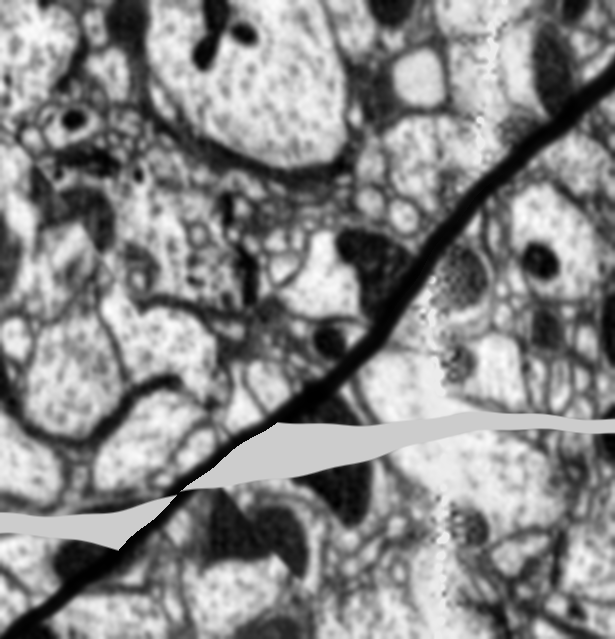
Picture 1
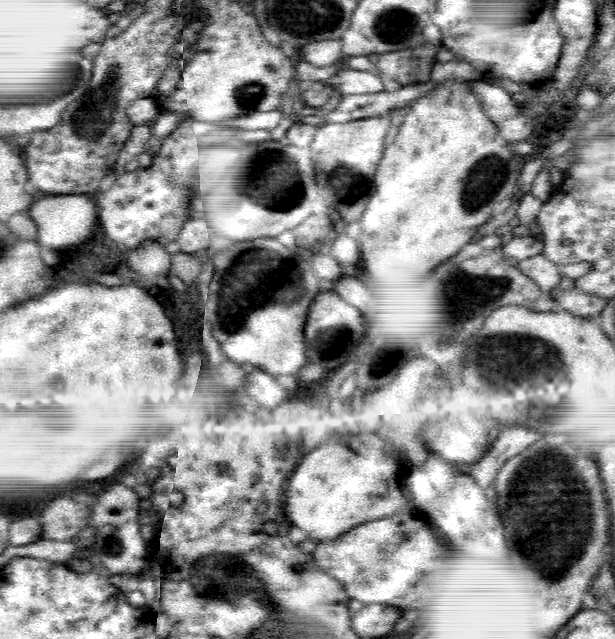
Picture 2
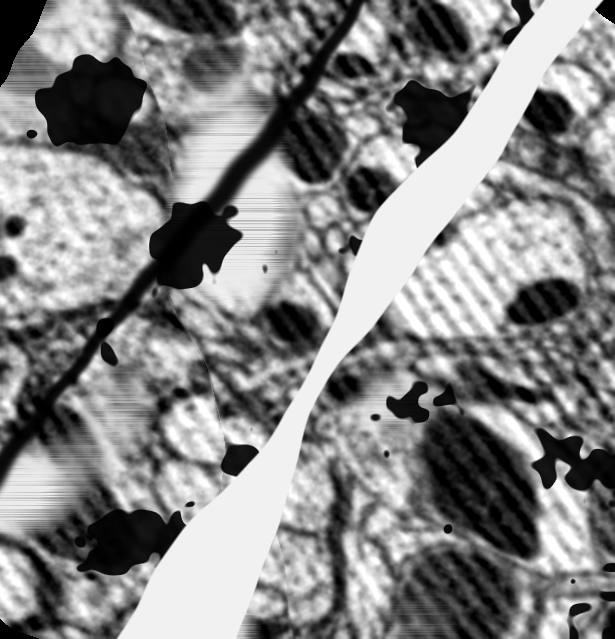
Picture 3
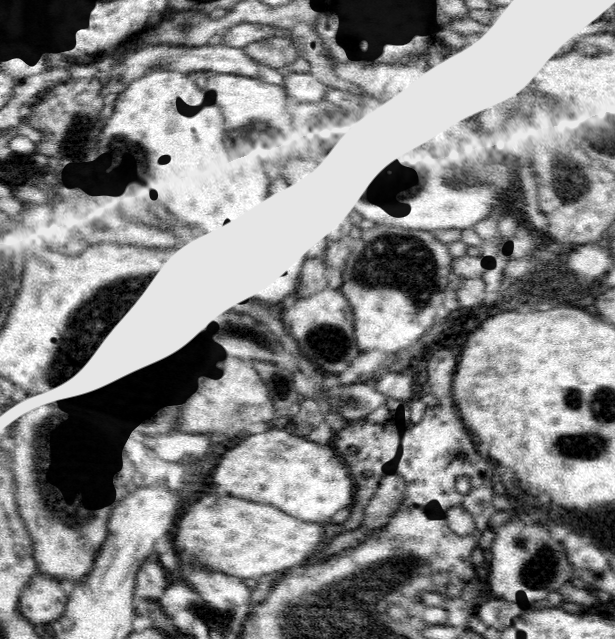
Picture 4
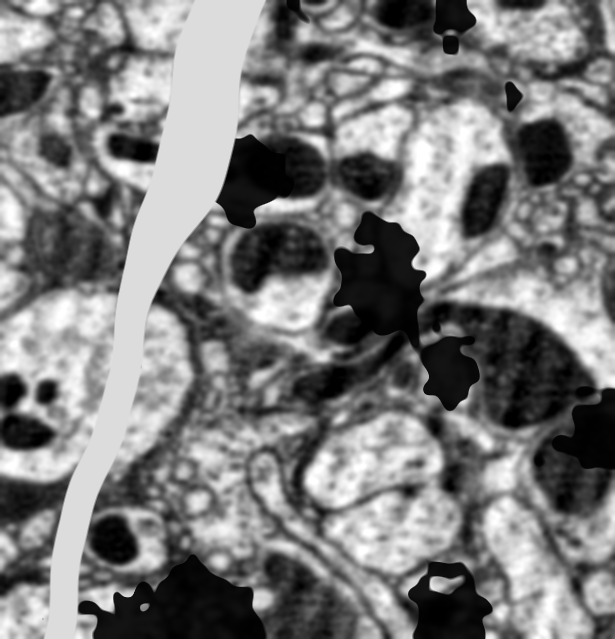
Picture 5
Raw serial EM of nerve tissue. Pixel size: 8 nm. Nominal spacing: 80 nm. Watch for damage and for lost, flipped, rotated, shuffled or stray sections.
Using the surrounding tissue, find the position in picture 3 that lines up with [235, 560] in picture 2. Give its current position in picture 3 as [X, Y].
[78, 427]

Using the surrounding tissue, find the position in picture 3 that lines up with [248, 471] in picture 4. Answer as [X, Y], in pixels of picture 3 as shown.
[314, 494]

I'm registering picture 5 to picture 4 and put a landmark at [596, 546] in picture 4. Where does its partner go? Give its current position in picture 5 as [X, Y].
[33, 518]

